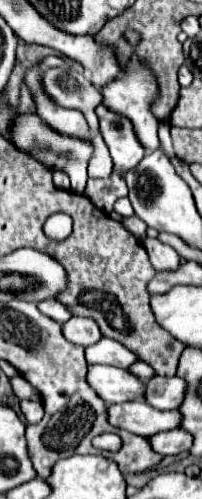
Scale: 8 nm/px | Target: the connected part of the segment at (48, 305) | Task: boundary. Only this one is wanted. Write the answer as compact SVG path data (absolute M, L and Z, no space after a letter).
M50 299L50 301L40 301L40 303L38 303L38 309L40 309L44 315L48 315L50 319L58 321L58 323L66 323L66 321L72 317L72 313L68 313L68 309L66 309L60 301L54 301L54 299Z

